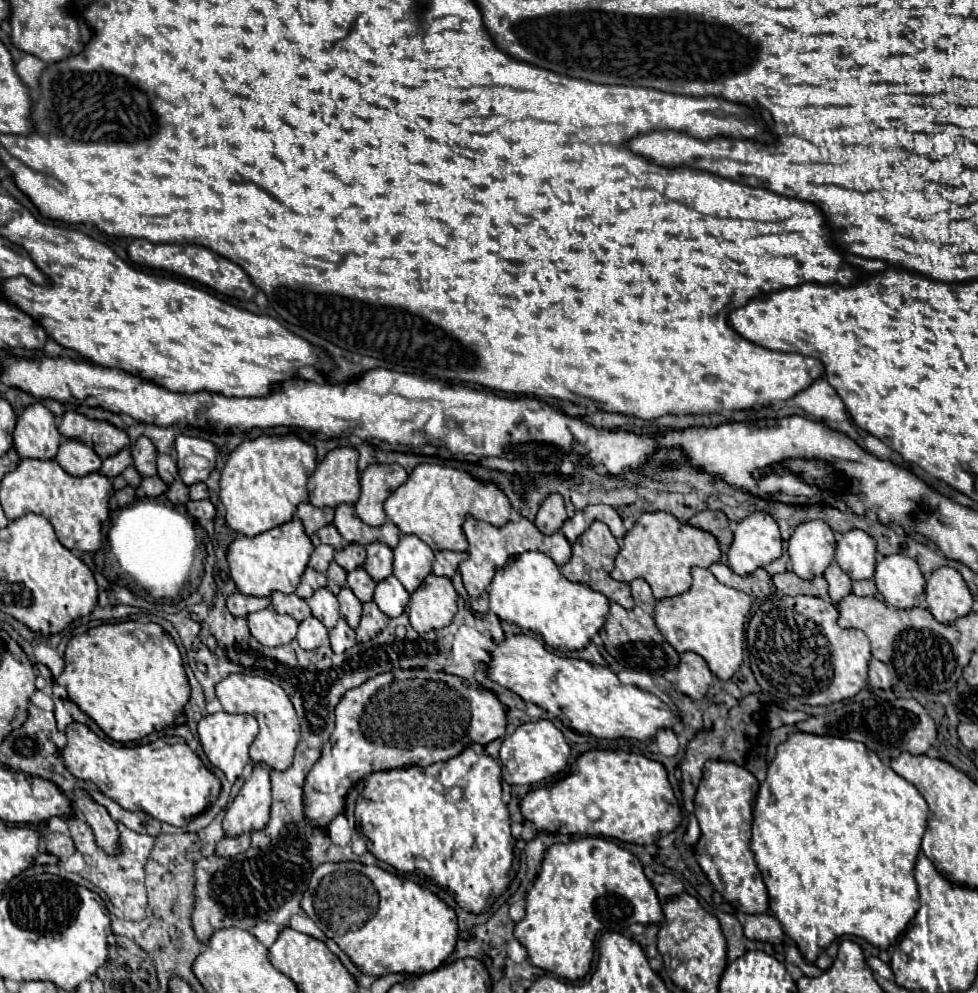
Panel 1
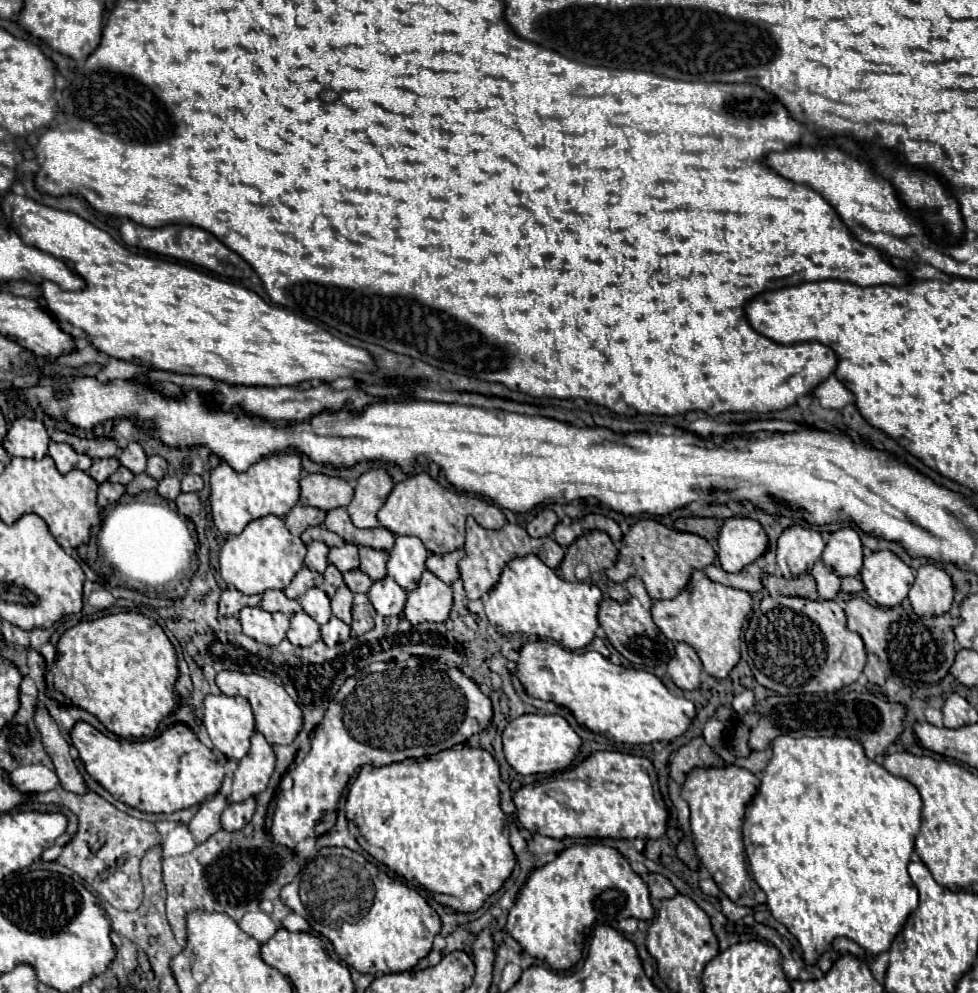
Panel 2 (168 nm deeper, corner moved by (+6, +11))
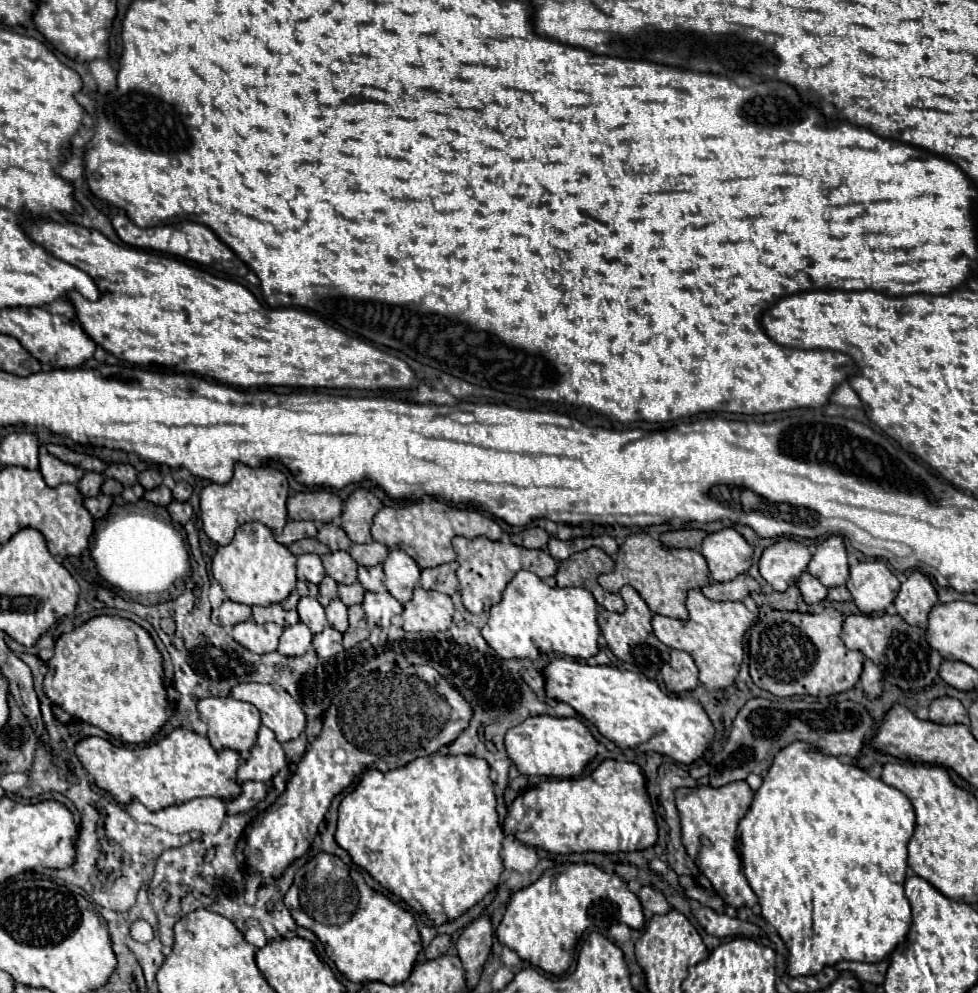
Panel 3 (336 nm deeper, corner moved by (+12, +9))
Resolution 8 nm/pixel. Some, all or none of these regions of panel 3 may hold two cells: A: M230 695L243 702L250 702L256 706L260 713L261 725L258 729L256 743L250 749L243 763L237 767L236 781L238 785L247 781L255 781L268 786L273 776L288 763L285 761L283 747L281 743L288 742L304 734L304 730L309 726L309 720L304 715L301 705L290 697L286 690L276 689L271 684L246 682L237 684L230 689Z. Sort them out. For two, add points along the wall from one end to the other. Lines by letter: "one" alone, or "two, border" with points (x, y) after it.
A: two, border (261, 725), (265, 725), (280, 743)

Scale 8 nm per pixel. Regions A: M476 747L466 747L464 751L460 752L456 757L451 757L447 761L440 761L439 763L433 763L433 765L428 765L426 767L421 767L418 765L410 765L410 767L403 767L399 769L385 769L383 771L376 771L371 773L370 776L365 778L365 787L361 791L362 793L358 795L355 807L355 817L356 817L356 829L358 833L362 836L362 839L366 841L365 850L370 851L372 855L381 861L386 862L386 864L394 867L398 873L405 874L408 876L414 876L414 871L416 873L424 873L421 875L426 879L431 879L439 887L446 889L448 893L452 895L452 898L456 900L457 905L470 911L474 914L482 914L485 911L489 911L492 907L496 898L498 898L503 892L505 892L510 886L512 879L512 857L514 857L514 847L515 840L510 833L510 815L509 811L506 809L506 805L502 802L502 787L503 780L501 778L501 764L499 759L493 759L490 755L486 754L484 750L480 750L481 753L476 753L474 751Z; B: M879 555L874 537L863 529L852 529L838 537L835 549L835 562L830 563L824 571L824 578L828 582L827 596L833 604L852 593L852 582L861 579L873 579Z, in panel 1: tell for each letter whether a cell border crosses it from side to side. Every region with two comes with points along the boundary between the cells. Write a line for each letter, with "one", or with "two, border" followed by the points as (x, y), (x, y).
A: one
B: two, border (834, 562), (844, 571), (853, 580)

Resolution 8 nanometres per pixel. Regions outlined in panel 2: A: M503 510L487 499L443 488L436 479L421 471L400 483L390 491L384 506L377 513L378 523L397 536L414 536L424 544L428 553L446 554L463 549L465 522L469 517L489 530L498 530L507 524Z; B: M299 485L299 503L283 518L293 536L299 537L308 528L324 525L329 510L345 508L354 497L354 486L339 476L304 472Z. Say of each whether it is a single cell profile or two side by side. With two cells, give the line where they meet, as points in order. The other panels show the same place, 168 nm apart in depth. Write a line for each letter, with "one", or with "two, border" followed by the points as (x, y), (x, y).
A: one
B: two, border (298, 503), (318, 507), (326, 513)

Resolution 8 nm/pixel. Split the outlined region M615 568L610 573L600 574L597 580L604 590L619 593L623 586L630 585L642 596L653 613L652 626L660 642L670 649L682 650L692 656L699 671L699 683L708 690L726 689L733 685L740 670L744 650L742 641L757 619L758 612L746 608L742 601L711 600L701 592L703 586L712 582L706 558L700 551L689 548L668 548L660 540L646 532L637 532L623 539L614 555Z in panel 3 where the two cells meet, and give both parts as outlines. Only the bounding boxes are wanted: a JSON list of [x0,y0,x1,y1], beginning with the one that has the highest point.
[[598,531,712,620],[653,589,758,690]]

